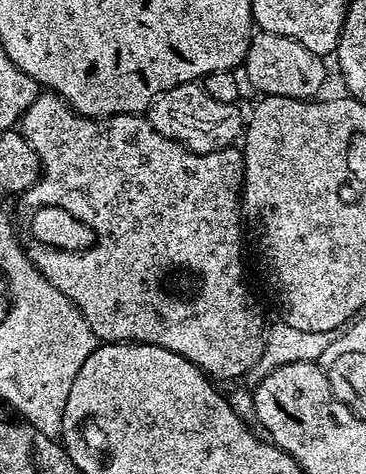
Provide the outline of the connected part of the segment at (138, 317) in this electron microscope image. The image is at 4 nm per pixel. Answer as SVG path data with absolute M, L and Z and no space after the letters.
M53 92L39 93L38 98L30 105L28 112L24 112L22 121L20 123L20 131L27 144L35 150L36 156L41 162L41 174L38 182L35 183L29 191L24 194L24 200L30 205L30 208L37 208L39 206L59 206L64 208L64 212L72 212L72 216L76 216L76 220L80 220L84 224L88 224L88 228L94 234L96 244L91 246L89 250L53 250L50 246L35 245L29 251L29 257L34 262L35 267L47 278L53 285L56 286L76 306L76 308L83 314L84 320L91 326L92 332L98 340L109 344L111 342L147 342L149 346L159 346L160 348L168 348L172 352L176 352L180 356L184 356L194 366L197 366L203 374L209 376L211 379L219 380L218 378L238 378L241 374L246 374L251 369L252 371L257 367L258 358L262 355L262 347L264 345L264 326L262 330L262 318L254 311L254 302L250 299L250 290L246 287L246 270L242 267L242 222L244 226L244 214L240 209L240 199L242 197L242 177L244 176L244 160L242 159L242 151L238 148L227 148L224 150L217 150L216 152L208 152L207 154L194 154L190 150L185 150L179 142L168 140L164 136L160 136L160 132L156 132L156 128L152 128L149 117L140 114L117 114L105 120L101 118L85 118L83 114L77 114L70 106L59 98Z

